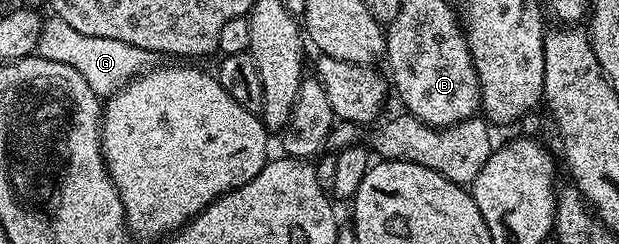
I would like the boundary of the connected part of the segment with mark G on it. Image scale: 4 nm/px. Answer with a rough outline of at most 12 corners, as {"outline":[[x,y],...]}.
{"outline":[[56,17],[36,54],[71,65],[99,97],[150,70],[154,52],[87,37]]}

